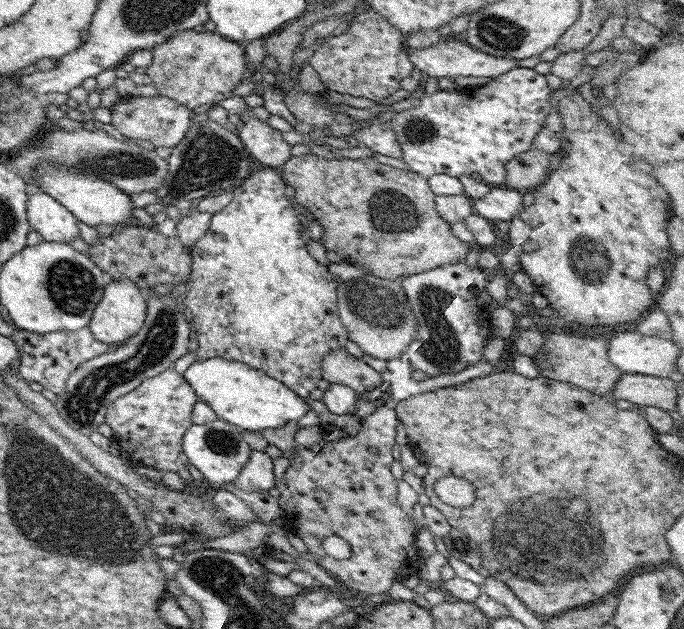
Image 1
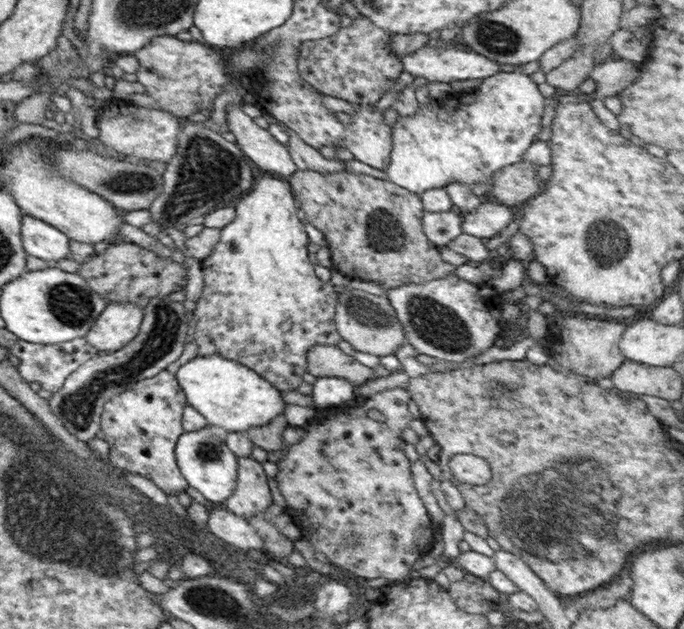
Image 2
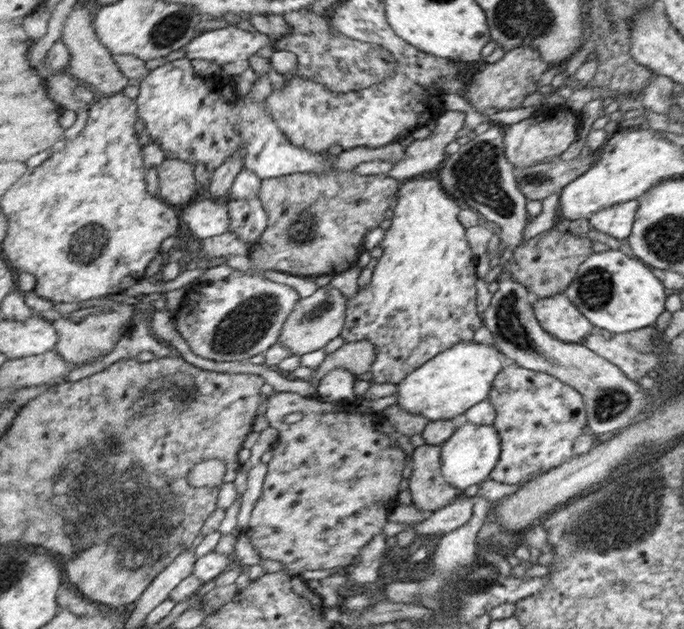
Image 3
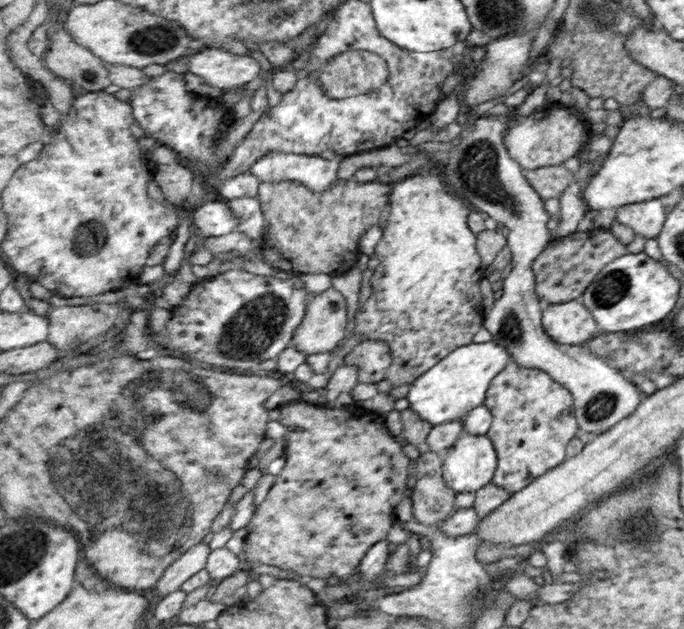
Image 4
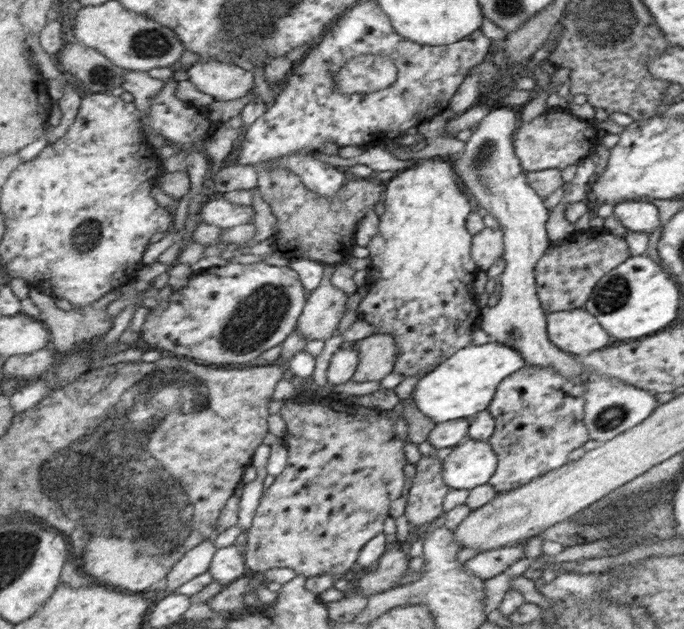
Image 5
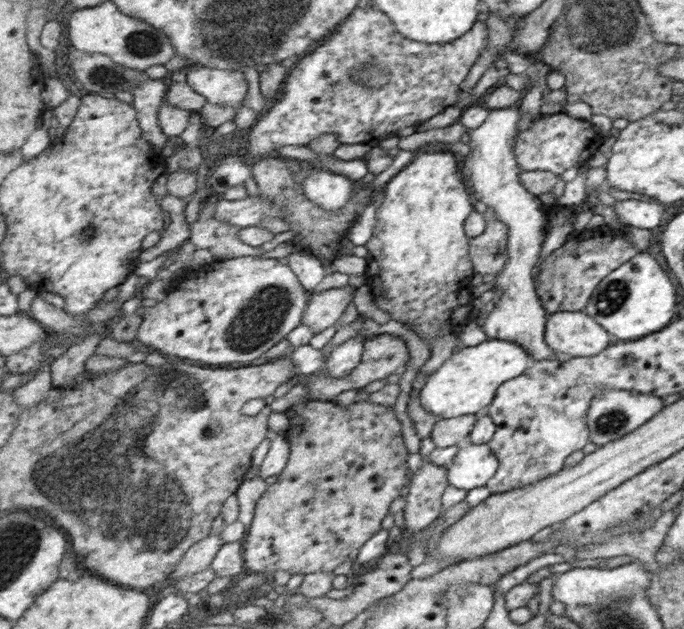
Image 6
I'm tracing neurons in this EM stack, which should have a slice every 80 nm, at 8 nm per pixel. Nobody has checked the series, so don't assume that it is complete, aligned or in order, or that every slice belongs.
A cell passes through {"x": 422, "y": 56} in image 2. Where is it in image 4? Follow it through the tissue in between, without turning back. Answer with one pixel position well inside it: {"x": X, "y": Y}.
{"x": 219, "y": 67}

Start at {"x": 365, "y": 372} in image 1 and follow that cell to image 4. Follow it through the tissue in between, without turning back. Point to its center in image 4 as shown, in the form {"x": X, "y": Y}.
{"x": 374, "y": 359}

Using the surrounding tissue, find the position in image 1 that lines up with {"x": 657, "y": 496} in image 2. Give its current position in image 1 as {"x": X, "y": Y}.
{"x": 650, "y": 510}

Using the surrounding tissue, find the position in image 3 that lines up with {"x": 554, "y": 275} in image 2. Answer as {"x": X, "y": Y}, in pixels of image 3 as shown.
{"x": 136, "y": 277}

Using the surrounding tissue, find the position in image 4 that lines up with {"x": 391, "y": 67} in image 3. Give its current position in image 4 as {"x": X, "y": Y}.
{"x": 379, "y": 68}

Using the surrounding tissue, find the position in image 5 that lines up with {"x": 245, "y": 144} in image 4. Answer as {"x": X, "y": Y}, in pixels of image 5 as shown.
{"x": 244, "y": 145}

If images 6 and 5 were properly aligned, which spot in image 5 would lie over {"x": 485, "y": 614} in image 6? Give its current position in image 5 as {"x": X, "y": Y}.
{"x": 485, "y": 614}

